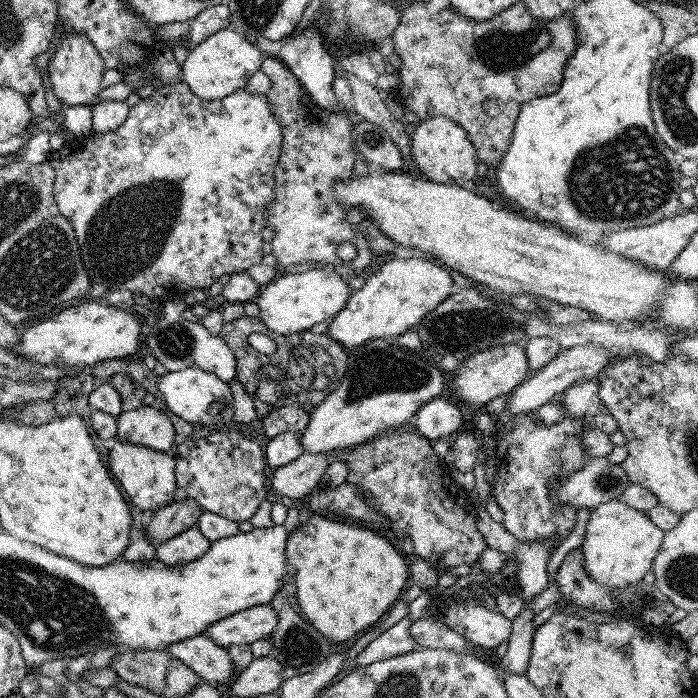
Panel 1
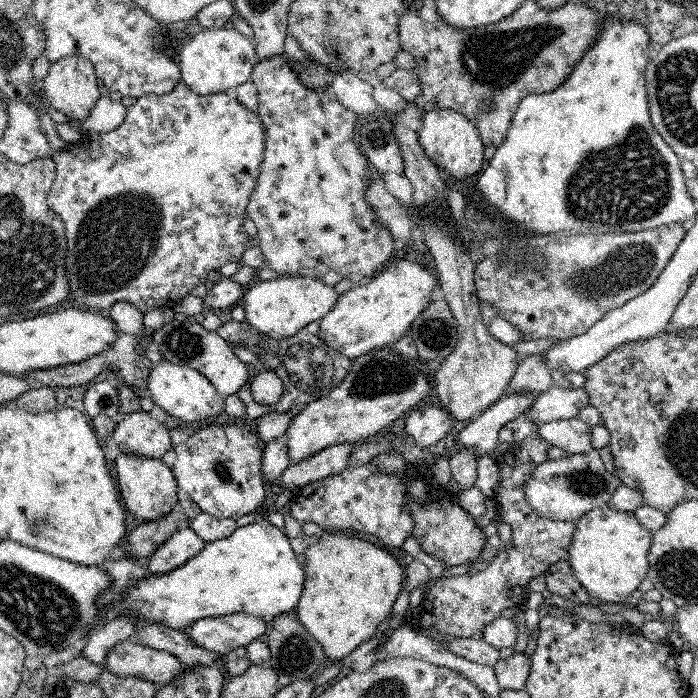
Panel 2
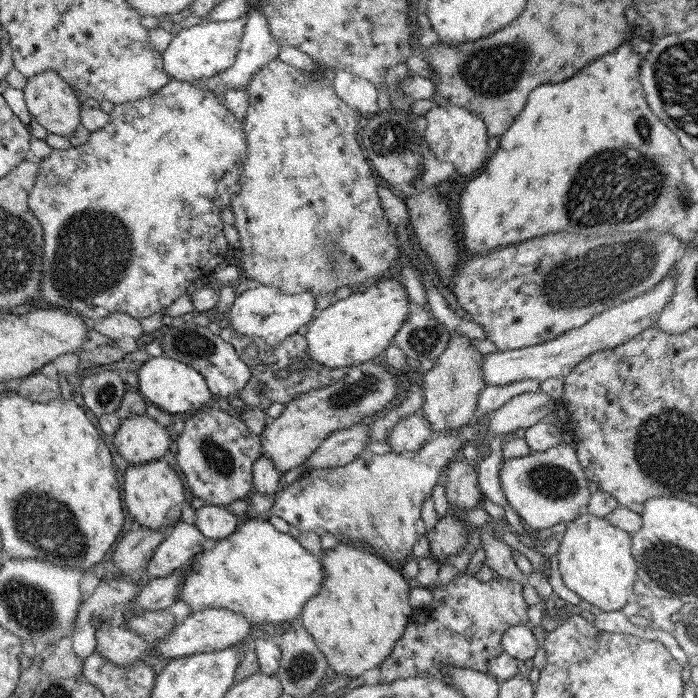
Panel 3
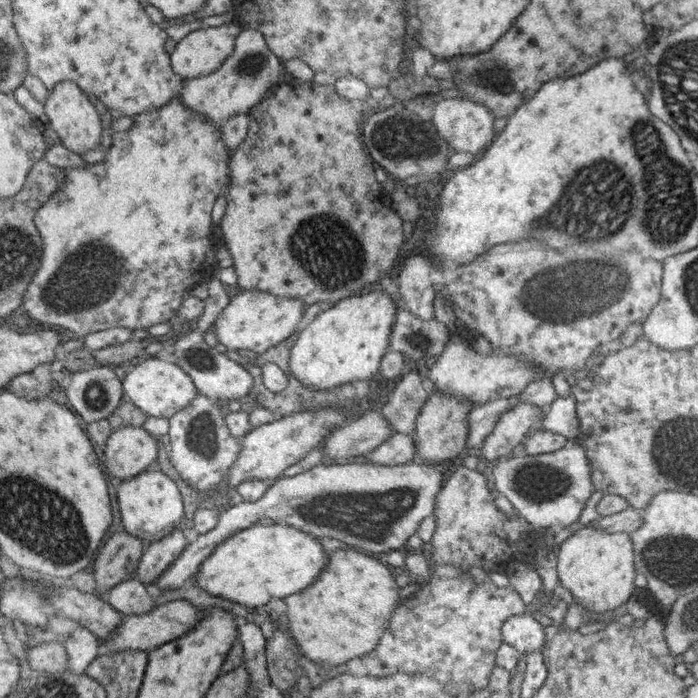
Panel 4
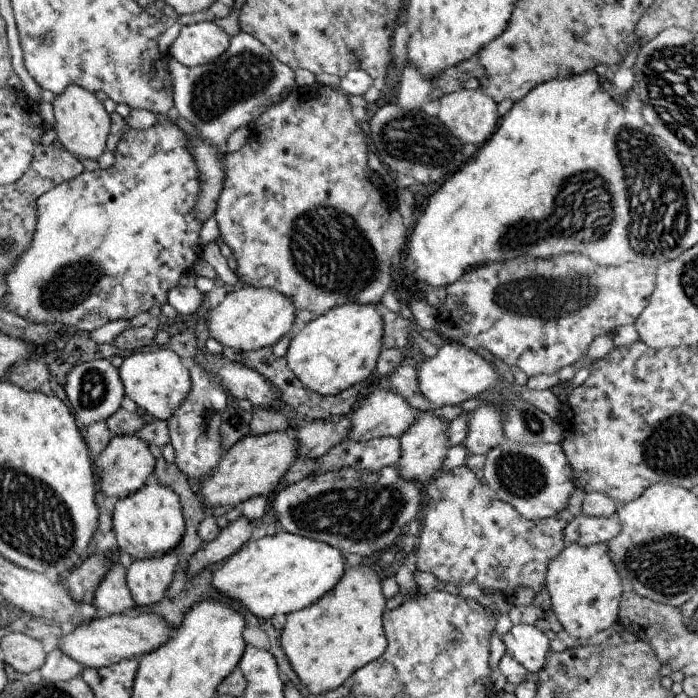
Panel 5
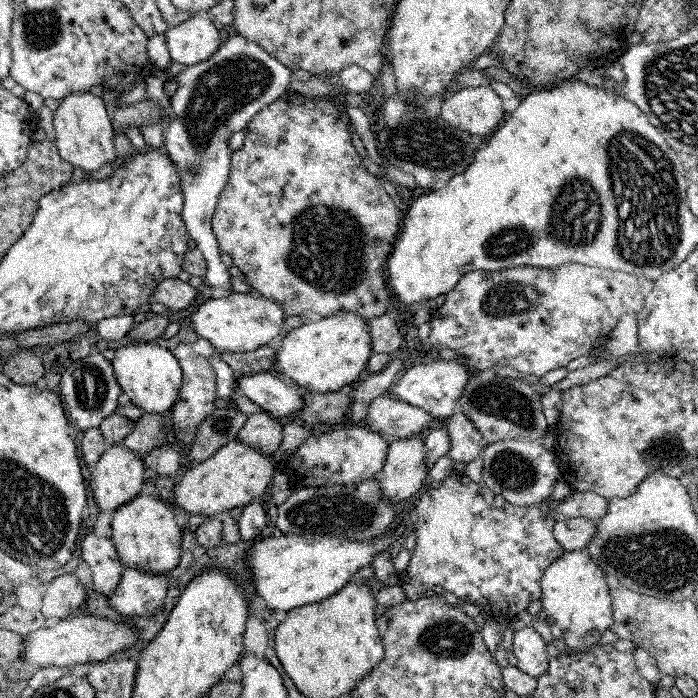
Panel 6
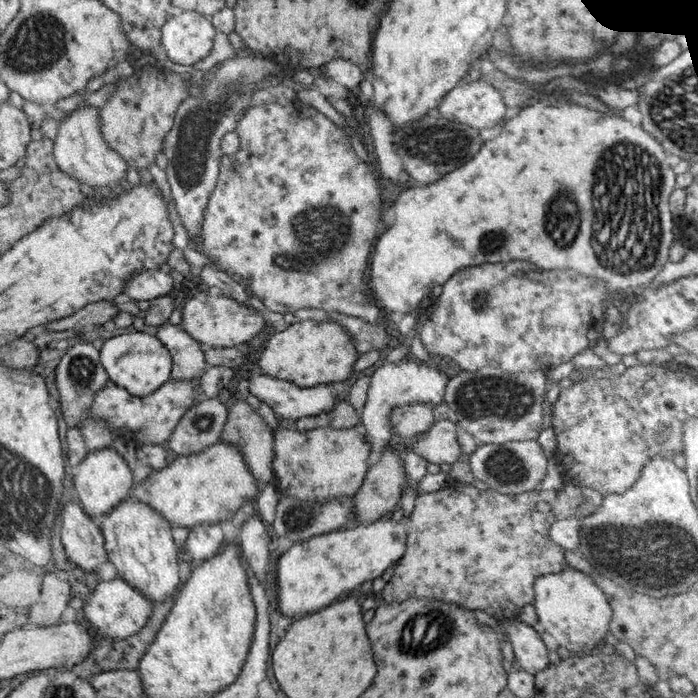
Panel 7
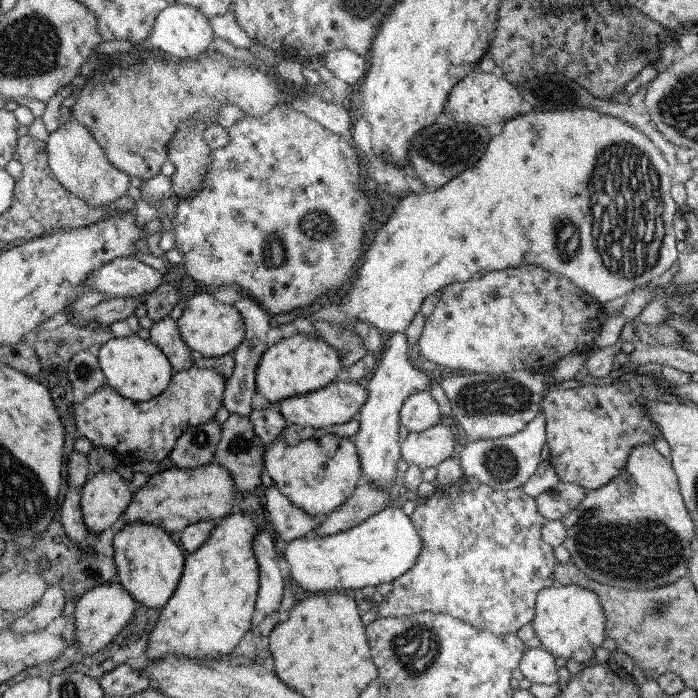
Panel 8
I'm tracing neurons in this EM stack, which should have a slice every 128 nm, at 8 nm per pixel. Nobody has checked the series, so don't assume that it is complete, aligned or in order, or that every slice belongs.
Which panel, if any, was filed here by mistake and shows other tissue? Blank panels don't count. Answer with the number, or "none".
none

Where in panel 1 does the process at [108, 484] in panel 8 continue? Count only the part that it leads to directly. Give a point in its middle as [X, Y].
[148, 427]

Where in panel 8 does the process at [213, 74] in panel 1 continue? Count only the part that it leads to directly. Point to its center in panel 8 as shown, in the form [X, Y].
[183, 31]

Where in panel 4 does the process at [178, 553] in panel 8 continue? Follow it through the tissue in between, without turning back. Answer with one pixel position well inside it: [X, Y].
[151, 507]

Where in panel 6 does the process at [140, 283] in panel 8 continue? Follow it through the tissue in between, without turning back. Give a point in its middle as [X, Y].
[176, 294]

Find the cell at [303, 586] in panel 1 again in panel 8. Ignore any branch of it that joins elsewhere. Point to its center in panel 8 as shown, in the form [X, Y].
[323, 650]

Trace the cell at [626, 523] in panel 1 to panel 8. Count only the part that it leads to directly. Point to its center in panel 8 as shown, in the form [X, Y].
[570, 621]

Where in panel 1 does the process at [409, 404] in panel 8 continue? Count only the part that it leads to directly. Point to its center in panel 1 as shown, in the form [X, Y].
[298, 480]

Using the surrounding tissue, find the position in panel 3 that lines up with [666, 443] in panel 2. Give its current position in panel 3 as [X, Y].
[644, 446]

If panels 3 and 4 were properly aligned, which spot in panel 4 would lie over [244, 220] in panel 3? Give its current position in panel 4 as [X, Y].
[246, 226]

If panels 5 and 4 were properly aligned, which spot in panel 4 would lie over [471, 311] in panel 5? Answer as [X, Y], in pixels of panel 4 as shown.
[470, 311]

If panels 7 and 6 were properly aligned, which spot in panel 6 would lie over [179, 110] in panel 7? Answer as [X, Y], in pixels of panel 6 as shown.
[178, 107]

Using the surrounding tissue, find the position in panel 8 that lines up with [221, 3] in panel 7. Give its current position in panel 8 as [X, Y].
[220, 0]

